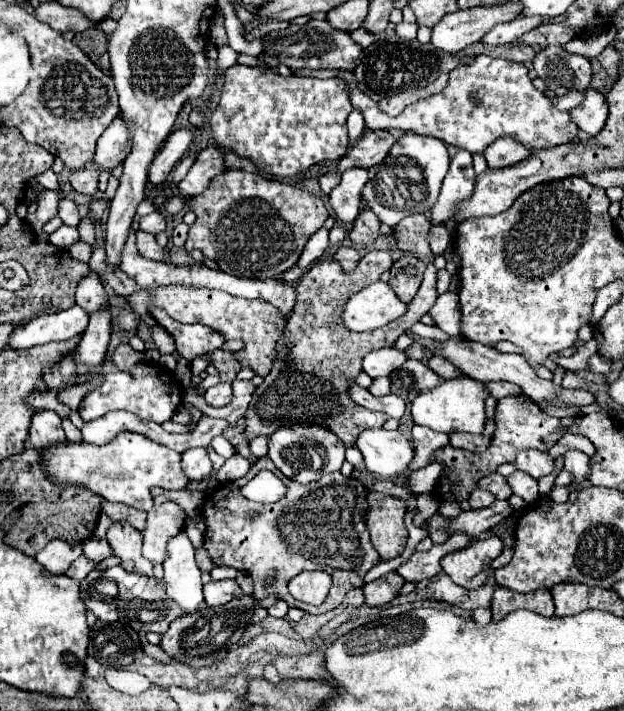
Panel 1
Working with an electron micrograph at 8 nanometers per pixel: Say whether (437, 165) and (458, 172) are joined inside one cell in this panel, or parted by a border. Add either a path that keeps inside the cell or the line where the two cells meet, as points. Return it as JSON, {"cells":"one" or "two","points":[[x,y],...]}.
{"cells":"two","points":[[429,215],[431,209],[435,206],[436,200],[439,198],[440,188],[443,184],[443,179],[447,176],[447,171],[449,170],[450,159]]}

